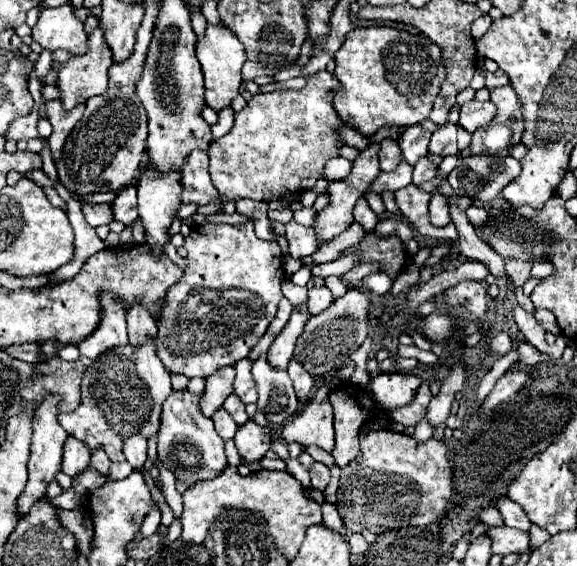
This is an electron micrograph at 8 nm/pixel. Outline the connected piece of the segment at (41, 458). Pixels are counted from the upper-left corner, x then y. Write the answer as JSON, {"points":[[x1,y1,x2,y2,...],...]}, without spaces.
{"points":[[47,396,41,402,41,406,35,410,35,416,33,416,31,458,29,458,29,464,27,464,27,468,29,468,29,480,27,480,27,486,25,486,23,494,17,500,17,516,19,518,23,518,29,512,29,508,45,496,49,482,53,482,55,476,61,472,63,446,65,446,65,440,69,438,69,434,61,428,59,420,57,420,57,402,59,402,57,396]]}

